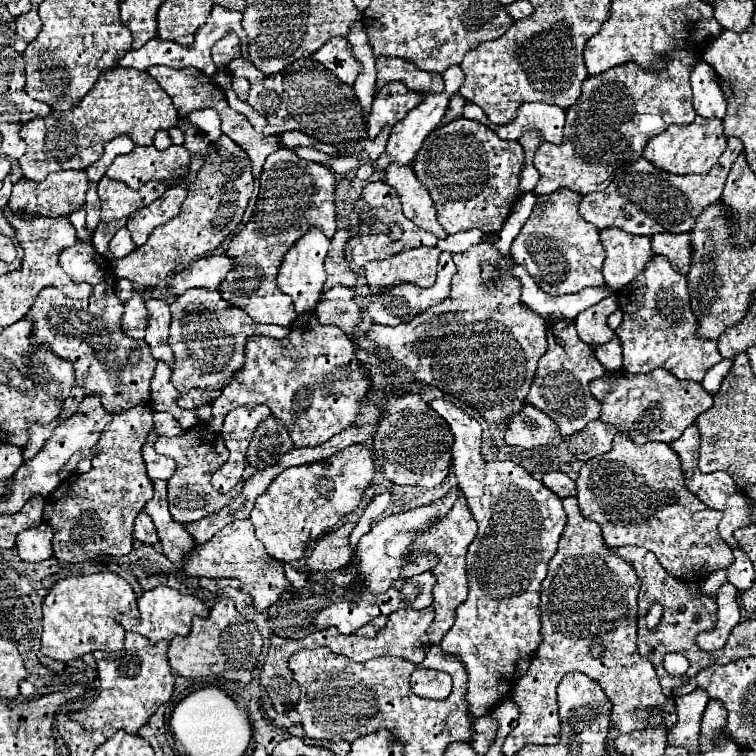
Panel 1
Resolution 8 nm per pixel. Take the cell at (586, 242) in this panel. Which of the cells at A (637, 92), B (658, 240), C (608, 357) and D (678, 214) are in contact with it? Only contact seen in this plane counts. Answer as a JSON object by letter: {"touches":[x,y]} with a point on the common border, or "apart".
{"A":{"touches":[560,189]},"B":"apart","C":"apart","D":{"touches":[584,219]}}

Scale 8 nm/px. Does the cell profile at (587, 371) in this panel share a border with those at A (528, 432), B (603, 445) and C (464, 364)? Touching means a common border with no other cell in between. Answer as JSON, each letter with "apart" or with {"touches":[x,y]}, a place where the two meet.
{"A":{"touches":[549,417]},"B":{"touches":[581,428]},"C":{"touches":[537,365]}}

